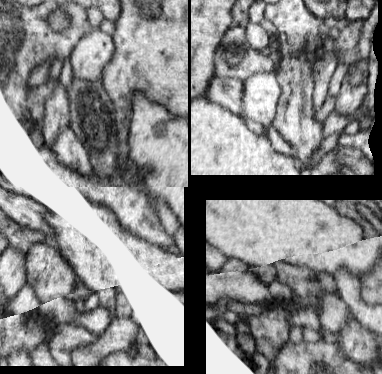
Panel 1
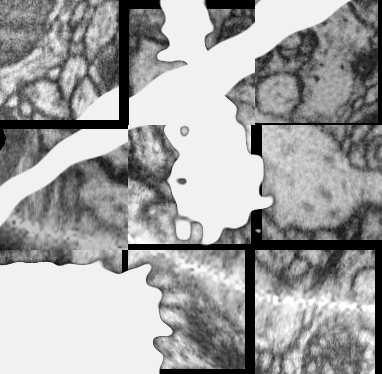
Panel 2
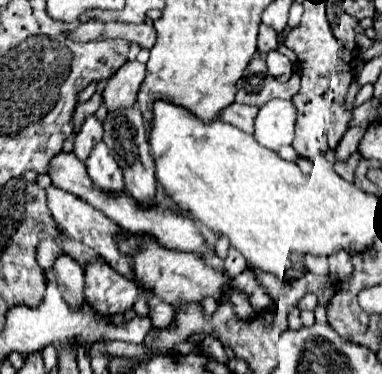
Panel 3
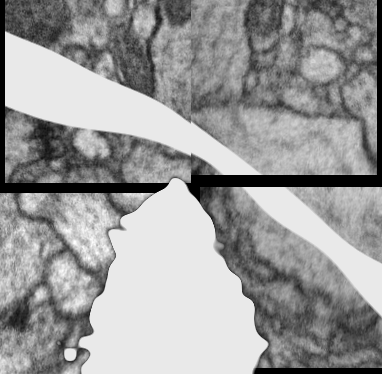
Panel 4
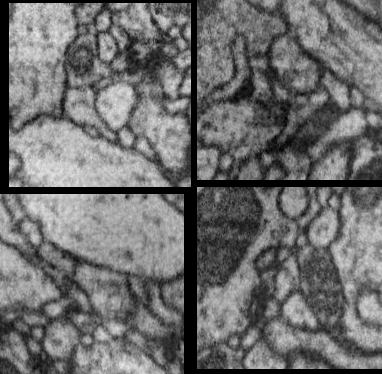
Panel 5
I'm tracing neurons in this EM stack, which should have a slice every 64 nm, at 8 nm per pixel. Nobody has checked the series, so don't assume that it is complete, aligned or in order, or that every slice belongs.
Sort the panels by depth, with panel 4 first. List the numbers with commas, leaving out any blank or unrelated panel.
4, 5, 1, 3, 2

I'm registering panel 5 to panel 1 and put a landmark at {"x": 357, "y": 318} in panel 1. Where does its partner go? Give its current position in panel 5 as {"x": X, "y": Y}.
{"x": 153, "y": 313}

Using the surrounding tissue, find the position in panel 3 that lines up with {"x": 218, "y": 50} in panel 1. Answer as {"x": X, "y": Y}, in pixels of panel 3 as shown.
{"x": 241, "y": 78}

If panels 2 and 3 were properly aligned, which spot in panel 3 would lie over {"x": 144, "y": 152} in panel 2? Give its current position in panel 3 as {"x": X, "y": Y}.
{"x": 138, "y": 197}

